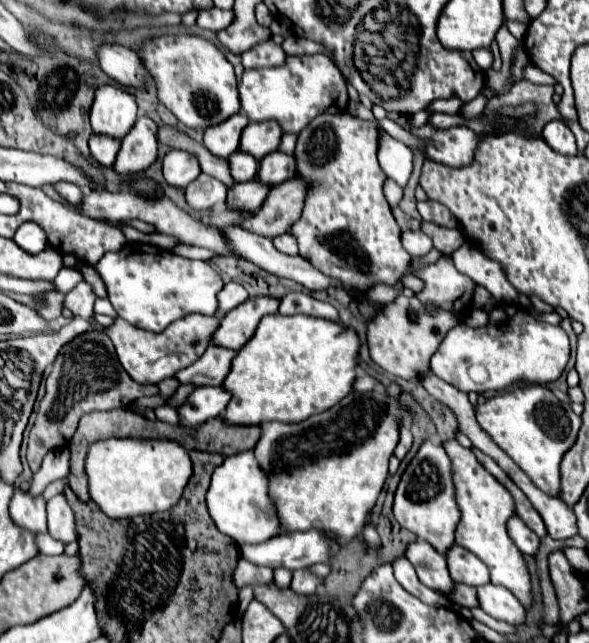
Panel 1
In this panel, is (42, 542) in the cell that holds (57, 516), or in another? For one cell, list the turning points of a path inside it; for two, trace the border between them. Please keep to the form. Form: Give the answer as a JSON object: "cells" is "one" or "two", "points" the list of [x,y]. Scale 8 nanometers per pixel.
{"cells":"two","points":[[48,533],[49,535],[51,535],[53,539],[61,541],[61,543],[64,543],[66,546]]}

